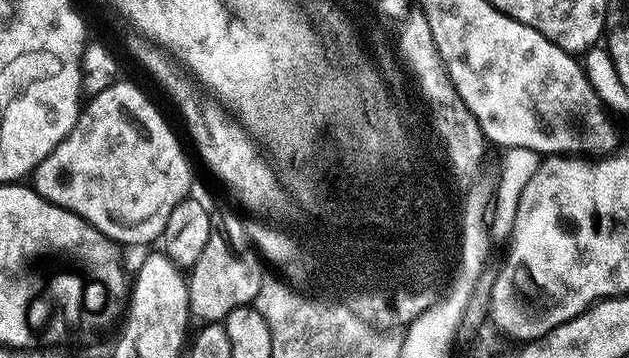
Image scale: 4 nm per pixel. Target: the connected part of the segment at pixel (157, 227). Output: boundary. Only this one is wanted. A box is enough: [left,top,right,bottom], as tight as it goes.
[30,81,192,245]

